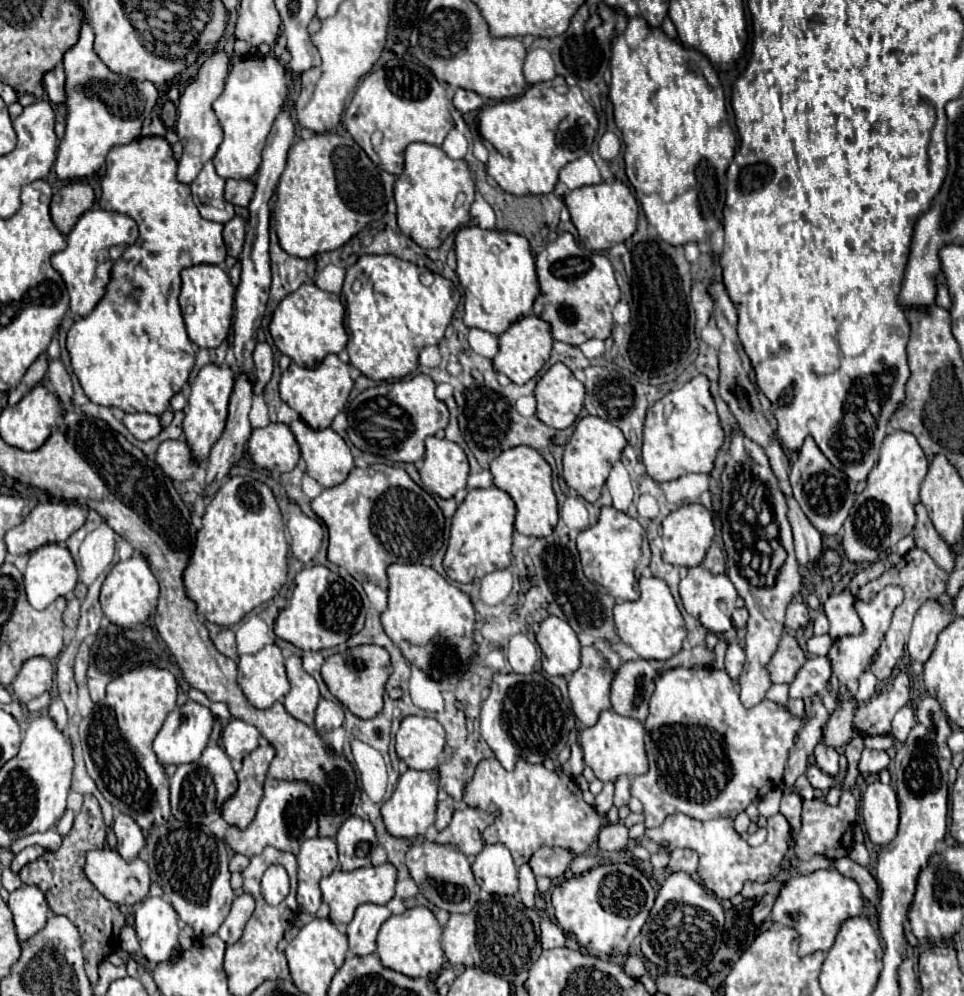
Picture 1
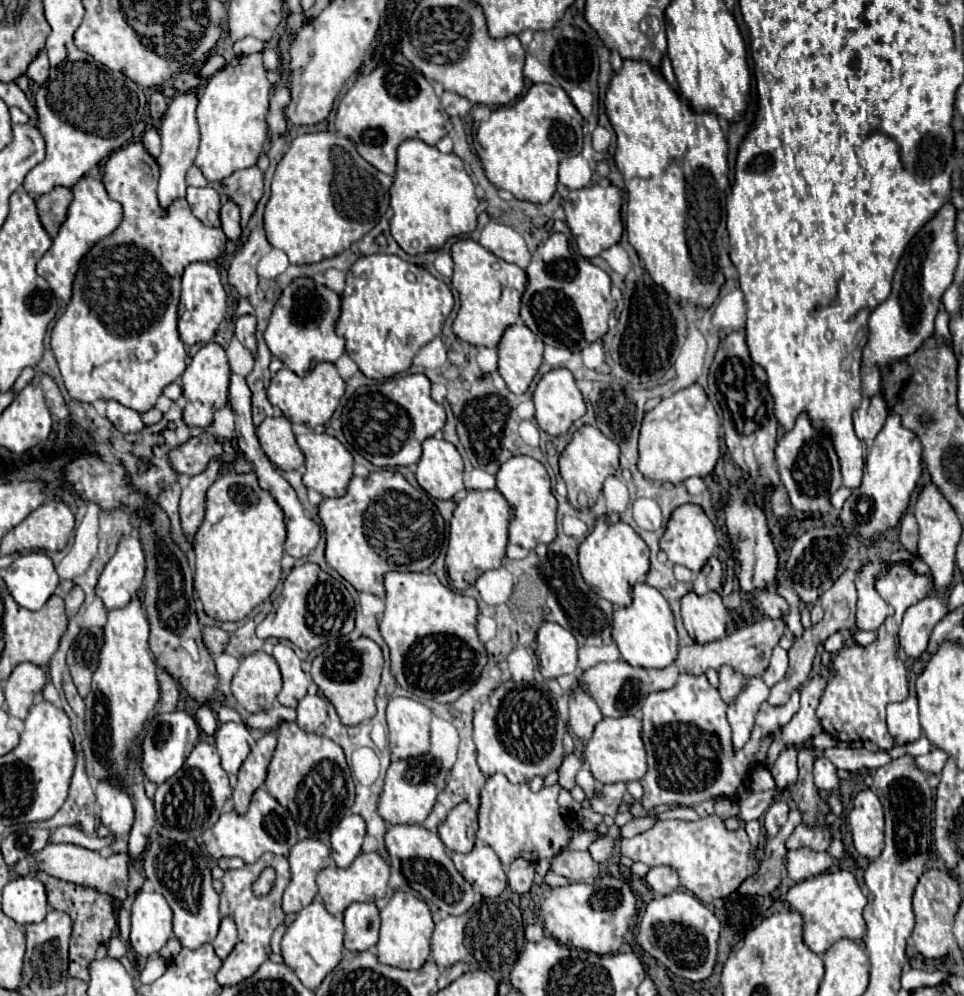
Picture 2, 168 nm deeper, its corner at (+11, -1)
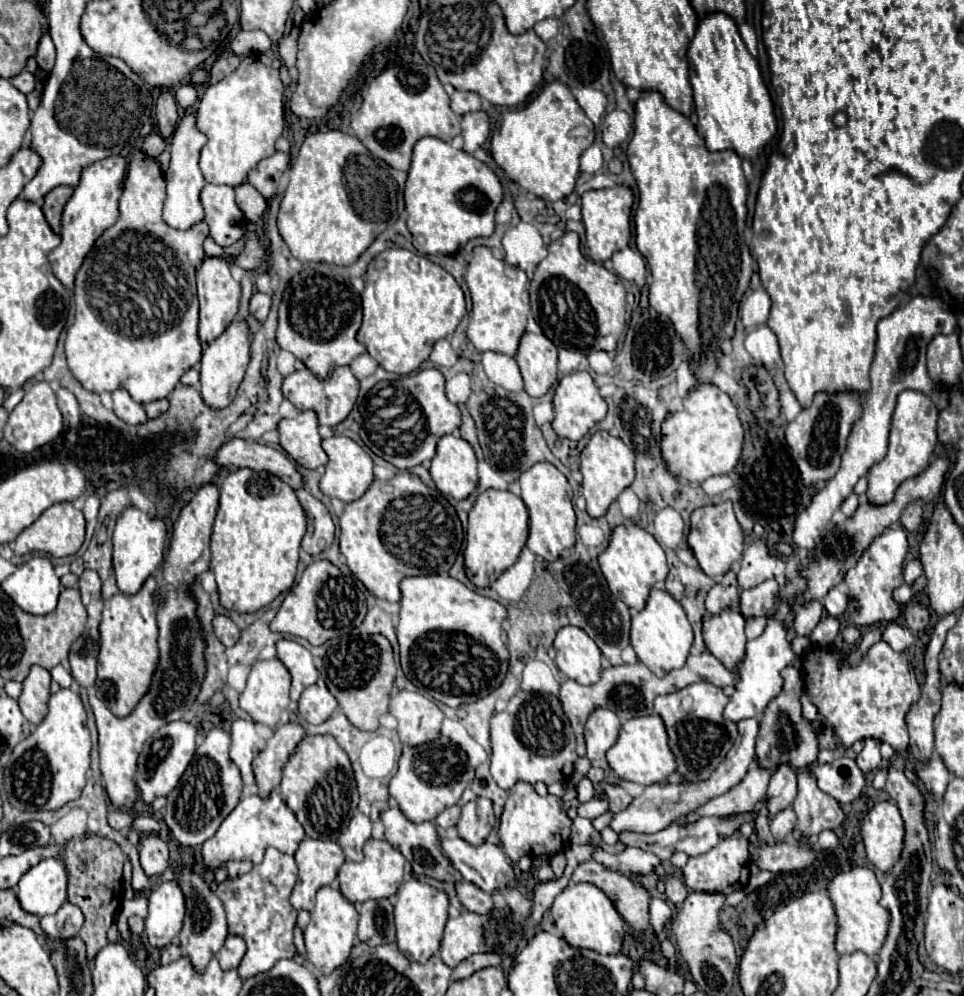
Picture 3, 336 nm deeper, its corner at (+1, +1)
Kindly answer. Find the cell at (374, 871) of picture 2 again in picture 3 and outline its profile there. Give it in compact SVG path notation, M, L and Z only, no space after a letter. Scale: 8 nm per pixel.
M369 839L365 843L365 859L355 863L355 861L345 861L343 867L339 869L339 883L341 883L341 893L351 901L351 903L363 903L367 899L383 899L391 897L397 893L399 885L403 883L405 875L405 859L399 849L391 847L387 841L379 839Z

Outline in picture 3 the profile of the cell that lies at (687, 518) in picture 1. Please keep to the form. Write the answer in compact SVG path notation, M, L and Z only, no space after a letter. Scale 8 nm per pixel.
M725 501L719 505L707 505L699 507L691 515L691 533L689 533L689 547L693 549L699 567L709 575L725 575L735 561L741 559L743 555L743 545L745 545L745 531L741 529L735 513L733 513L733 503Z

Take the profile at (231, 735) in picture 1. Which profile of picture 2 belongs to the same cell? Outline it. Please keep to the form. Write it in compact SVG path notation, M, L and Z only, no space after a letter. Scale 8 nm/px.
M223 723L215 731L215 745L221 755L221 765L235 785L237 771L251 751L251 735L243 723Z

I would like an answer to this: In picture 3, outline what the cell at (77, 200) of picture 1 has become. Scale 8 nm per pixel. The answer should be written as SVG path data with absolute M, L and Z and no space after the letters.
M55 187L51 189L47 195L45 195L45 203L43 203L43 213L45 213L45 219L49 223L49 227L59 233L61 229L61 215L63 215L63 207L67 203L67 199L71 197L71 191L73 187Z

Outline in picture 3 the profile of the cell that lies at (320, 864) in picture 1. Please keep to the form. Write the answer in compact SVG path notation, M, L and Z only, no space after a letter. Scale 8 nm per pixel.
M303 839L295 853L299 865L299 879L291 893L291 905L299 911L313 911L313 901L317 889L331 885L337 877L339 867L345 861L341 847L333 841Z

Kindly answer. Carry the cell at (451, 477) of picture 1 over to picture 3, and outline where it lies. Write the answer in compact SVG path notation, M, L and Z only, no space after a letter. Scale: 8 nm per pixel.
M443 435L429 471L443 495L467 499L477 487L477 457L463 437Z

